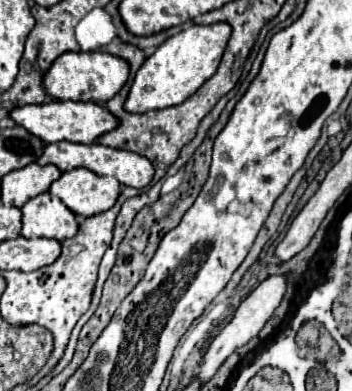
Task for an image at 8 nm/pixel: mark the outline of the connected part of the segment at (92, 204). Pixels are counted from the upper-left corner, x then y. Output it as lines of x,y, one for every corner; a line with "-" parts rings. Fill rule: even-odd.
75,168
75,170
63,172
61,178
51,184
49,194
61,198
67,204
67,208
73,210
77,216
95,216
95,214
101,214
101,212
109,210
117,202
119,194
121,194
121,184
117,182
117,178
97,176
91,170

